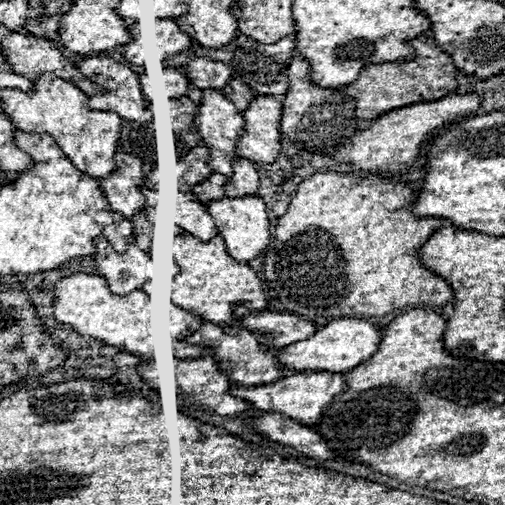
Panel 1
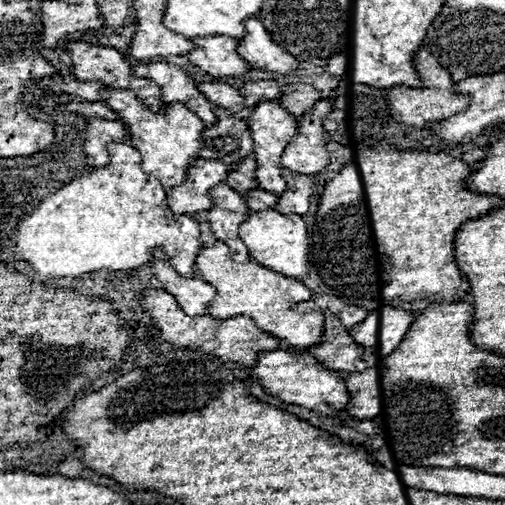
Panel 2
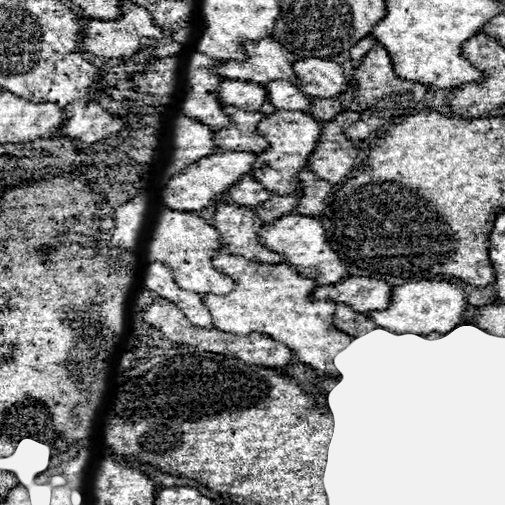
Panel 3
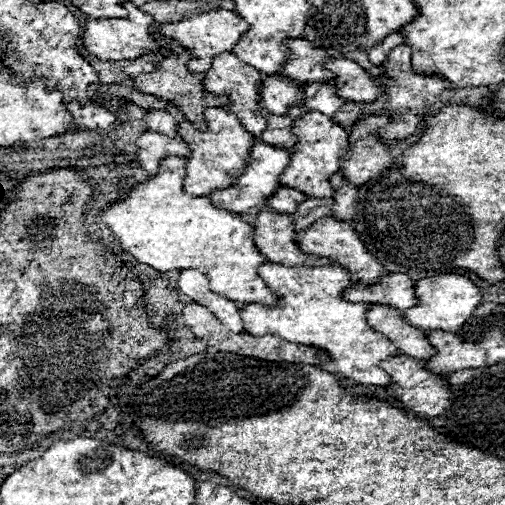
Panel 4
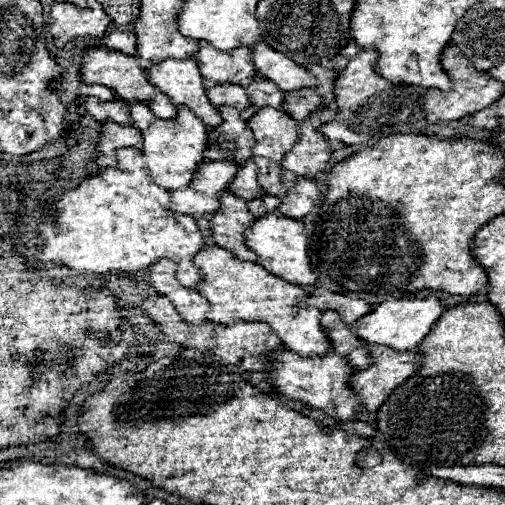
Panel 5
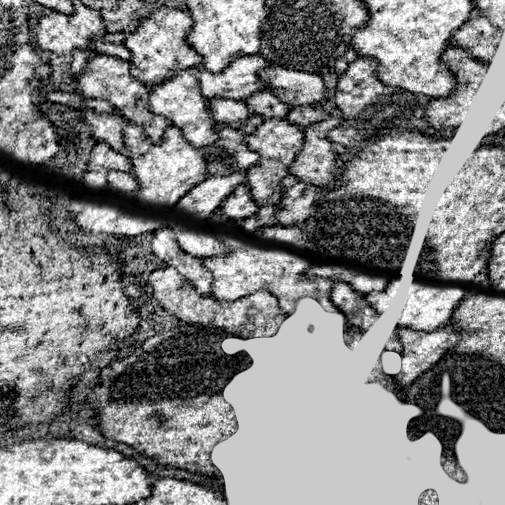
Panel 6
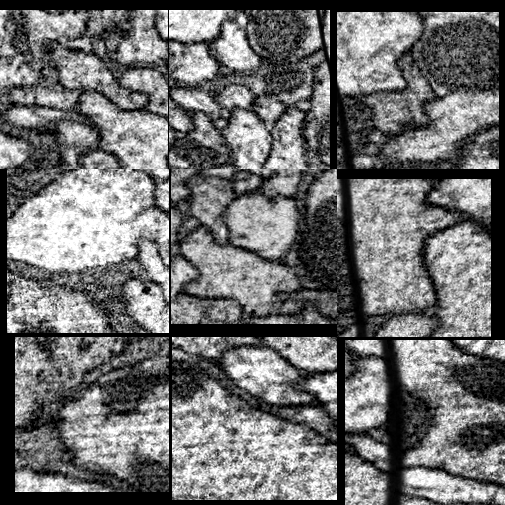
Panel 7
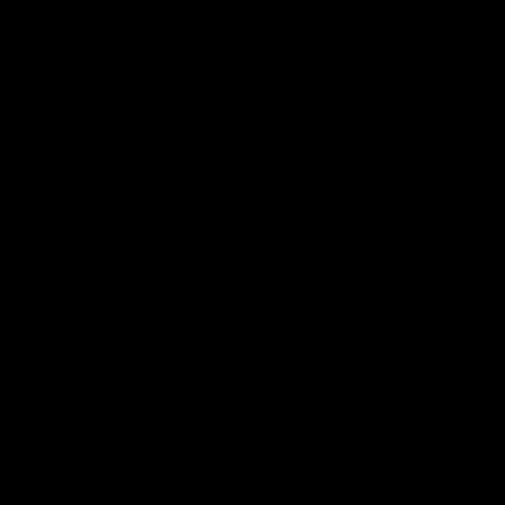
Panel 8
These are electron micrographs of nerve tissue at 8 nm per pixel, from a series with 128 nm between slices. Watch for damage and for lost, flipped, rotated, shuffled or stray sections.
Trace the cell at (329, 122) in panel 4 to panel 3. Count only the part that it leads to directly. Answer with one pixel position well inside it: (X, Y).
(294, 135)

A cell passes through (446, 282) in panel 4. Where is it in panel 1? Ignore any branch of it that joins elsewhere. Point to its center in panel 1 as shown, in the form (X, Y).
(341, 346)

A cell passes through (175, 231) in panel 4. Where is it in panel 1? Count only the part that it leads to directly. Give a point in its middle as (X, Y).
(53, 213)

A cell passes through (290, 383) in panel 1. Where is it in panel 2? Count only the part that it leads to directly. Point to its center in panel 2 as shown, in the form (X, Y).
(369, 388)

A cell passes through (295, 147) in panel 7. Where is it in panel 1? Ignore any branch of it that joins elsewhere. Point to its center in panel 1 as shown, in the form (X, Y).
(262, 140)

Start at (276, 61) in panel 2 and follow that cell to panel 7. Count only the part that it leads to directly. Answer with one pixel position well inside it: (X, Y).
(232, 50)

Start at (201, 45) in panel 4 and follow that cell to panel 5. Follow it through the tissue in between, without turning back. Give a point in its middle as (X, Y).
(158, 37)

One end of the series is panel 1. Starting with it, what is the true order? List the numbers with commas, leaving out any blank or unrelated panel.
1, 7, 2, 5, 6, 3, 4

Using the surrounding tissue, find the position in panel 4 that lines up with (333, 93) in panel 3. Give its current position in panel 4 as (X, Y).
(342, 94)

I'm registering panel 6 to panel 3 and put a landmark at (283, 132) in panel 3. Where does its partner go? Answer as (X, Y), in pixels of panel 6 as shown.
(286, 141)

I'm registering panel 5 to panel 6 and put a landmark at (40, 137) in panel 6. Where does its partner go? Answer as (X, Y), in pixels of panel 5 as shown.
(64, 122)

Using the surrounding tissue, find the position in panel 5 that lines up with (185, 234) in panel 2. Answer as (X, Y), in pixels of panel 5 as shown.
(172, 236)

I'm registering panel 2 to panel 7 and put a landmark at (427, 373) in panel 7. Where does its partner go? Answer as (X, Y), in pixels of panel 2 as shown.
(430, 370)

